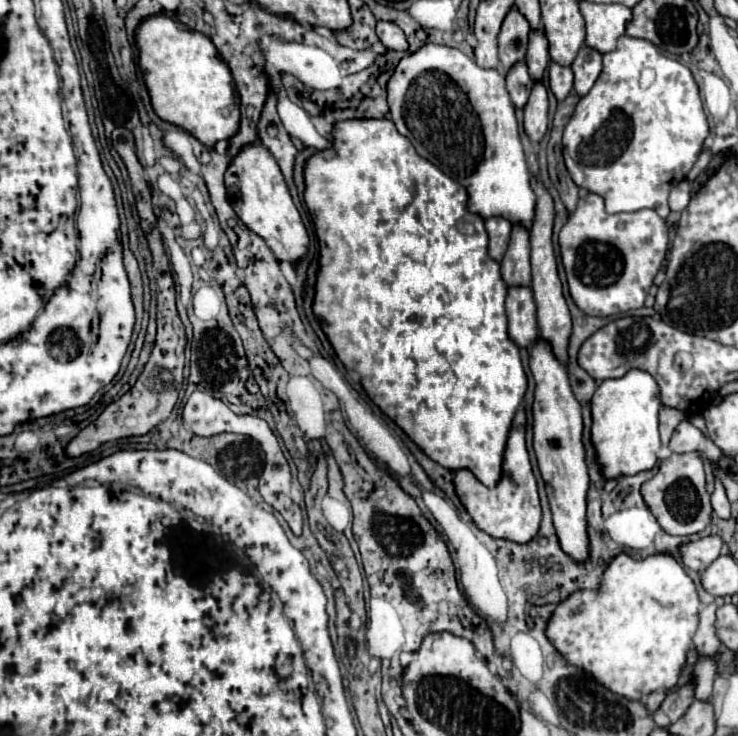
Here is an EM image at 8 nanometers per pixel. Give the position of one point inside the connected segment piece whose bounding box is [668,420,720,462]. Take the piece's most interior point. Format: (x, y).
(687, 437)

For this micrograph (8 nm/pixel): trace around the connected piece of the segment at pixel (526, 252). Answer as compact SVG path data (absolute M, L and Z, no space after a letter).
M514 224L510 246L500 266L508 286L530 286L530 232L522 224Z

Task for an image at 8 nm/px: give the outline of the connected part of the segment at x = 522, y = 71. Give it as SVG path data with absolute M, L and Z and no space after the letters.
M518 60L518 62L510 68L510 72L506 74L506 88L508 88L508 92L510 92L510 98L512 98L512 104L514 104L514 106L524 108L524 104L528 102L532 84L534 84L534 80L532 80L530 74L528 74L526 62L524 62L524 60Z

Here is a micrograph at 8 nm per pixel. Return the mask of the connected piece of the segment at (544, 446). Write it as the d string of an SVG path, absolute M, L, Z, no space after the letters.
M540 340L540 344L530 350L530 370L536 380L536 394L532 406L534 452L538 458L540 474L546 482L546 494L550 500L556 536L560 540L560 548L574 562L584 564L590 558L590 538L586 520L586 496L590 490L590 476L586 466L586 448L582 442L582 408L572 394L566 366L554 358L550 346L544 340Z

